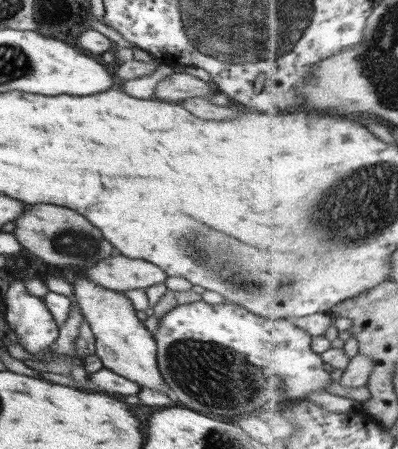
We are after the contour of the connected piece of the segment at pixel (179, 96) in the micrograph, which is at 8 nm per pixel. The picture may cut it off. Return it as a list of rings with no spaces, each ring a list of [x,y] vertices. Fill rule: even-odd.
[[[172,73],[156,85],[154,95],[159,101],[180,102],[186,98],[210,98],[218,89],[210,82],[203,82],[187,73]]]

